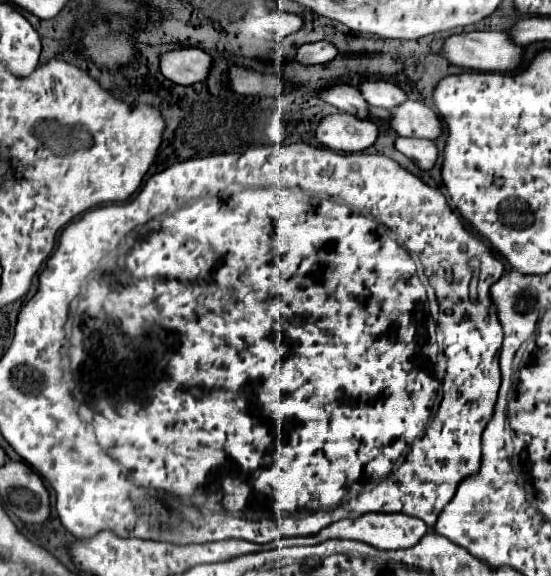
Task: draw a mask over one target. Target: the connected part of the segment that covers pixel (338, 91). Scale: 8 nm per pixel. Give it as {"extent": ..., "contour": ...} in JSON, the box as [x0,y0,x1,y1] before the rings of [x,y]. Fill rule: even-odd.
{"extent":[319,86,369,120],"contour":[[[333,86],[319,92],[327,104],[333,104],[337,110],[365,120],[369,116],[369,106],[361,98],[361,92],[353,86]]]}

